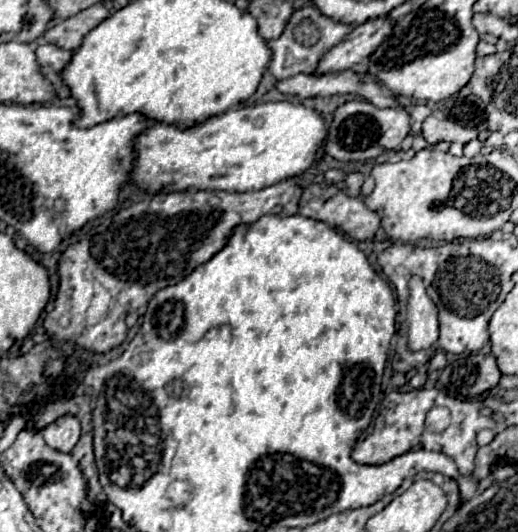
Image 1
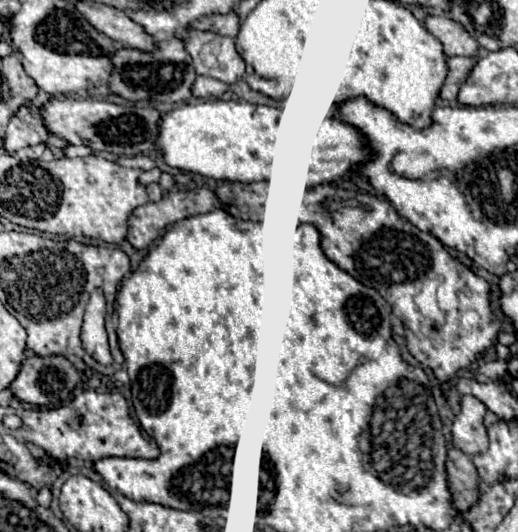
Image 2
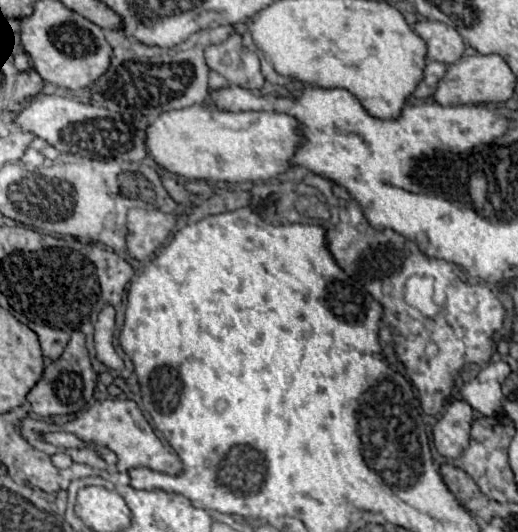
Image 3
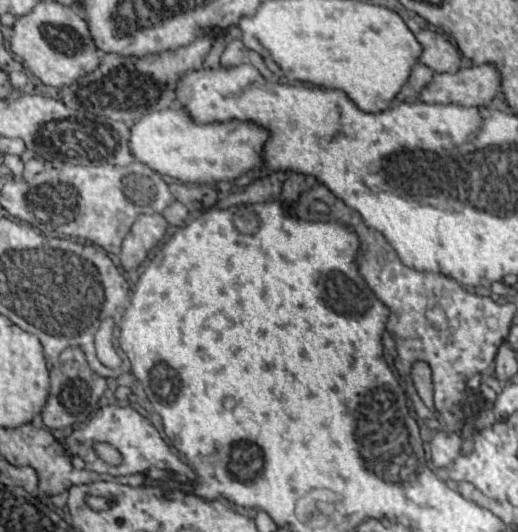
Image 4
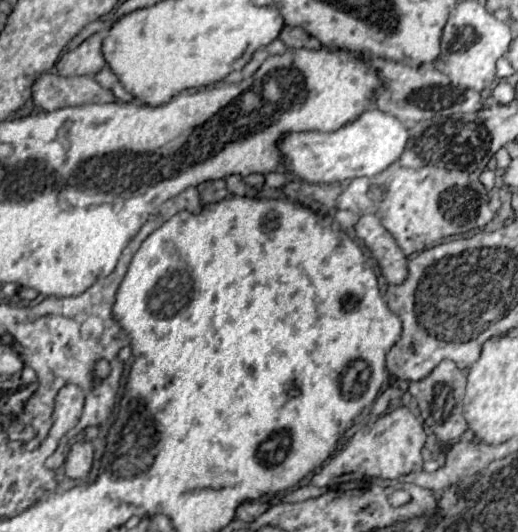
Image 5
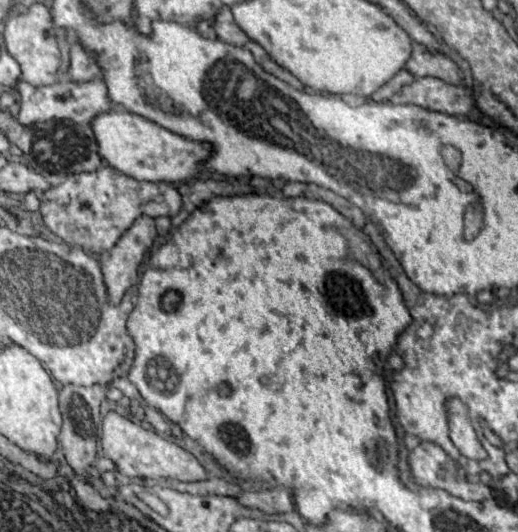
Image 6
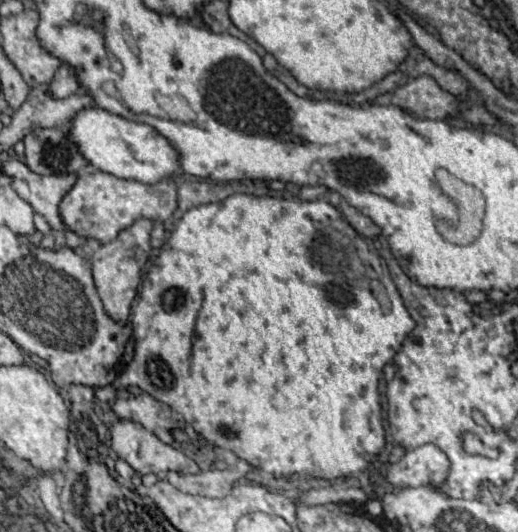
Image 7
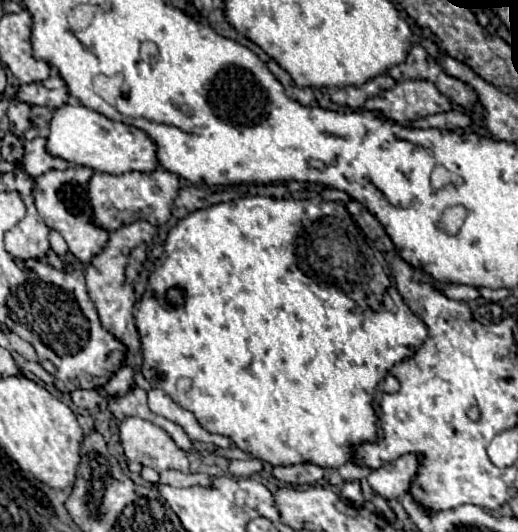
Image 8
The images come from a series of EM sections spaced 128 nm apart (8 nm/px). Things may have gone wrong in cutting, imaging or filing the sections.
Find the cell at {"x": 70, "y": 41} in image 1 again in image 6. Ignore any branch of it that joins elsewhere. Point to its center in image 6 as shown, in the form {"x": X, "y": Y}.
{"x": 423, "y": 64}

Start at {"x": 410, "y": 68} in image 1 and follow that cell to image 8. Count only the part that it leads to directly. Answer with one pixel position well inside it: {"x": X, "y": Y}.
{"x": 14, "y": 31}

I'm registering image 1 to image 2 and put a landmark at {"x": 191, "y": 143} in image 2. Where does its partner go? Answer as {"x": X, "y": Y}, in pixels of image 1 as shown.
{"x": 314, "y": 145}

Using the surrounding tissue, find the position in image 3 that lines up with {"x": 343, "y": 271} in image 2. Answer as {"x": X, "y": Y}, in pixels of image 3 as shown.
{"x": 328, "y": 268}

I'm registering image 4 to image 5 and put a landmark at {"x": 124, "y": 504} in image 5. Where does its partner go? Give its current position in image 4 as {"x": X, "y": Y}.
{"x": 393, "y": 504}

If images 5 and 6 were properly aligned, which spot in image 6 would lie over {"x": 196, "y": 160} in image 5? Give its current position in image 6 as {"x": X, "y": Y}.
{"x": 321, "y": 160}

